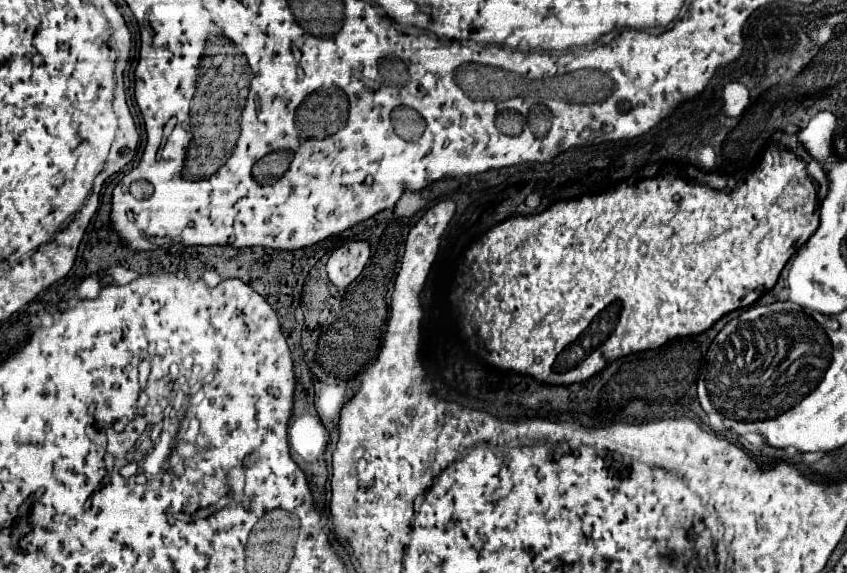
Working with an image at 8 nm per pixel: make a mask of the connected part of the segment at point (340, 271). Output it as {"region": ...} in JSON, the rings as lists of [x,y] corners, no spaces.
{"region":[[[353,241],[339,249],[335,249],[327,261],[327,273],[335,287],[345,289],[351,285],[363,271],[363,267],[369,261],[369,243],[365,241]]]}

